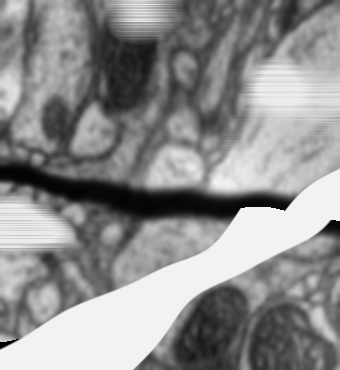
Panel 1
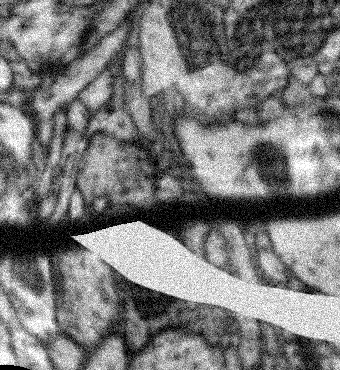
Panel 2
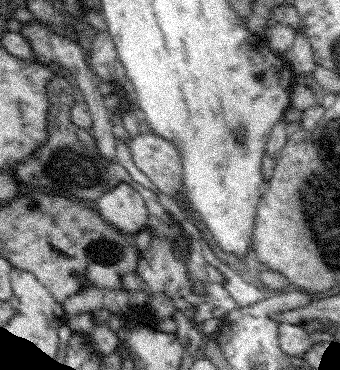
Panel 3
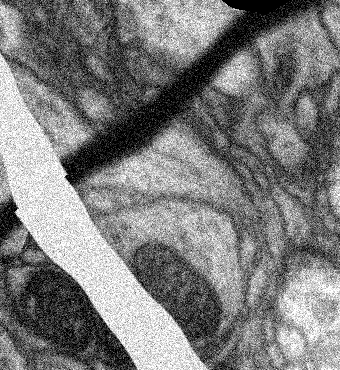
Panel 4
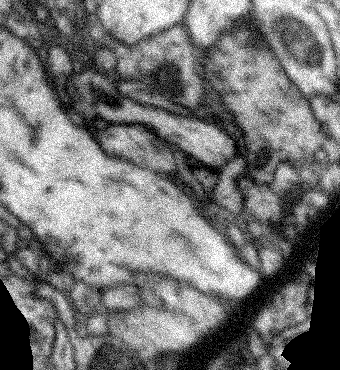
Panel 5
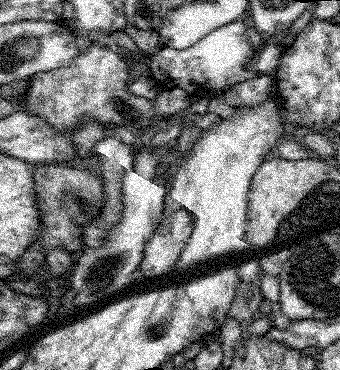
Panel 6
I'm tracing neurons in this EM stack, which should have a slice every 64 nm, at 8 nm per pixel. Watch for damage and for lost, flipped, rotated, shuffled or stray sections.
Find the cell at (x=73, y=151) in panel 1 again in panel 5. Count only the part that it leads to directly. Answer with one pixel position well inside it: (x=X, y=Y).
(x=97, y=97)

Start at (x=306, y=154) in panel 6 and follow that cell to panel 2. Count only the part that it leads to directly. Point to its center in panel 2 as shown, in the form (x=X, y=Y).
(x=132, y=64)

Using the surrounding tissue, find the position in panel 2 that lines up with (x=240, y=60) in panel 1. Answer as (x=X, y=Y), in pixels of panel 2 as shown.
(x=261, y=270)

